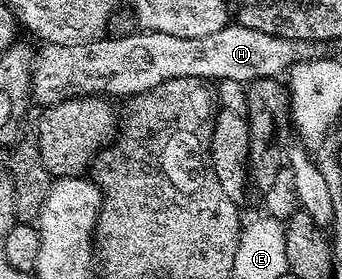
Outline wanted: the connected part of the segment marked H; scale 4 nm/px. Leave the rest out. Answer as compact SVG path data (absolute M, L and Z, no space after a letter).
M231 22L216 34L204 38L176 38L134 30L131 36L114 36L89 40L76 46L47 44L37 53L34 75L30 77L32 96L39 105L49 106L70 100L74 96L107 94L129 98L147 92L172 78L196 78L207 82L236 79L243 82L269 80L289 73L304 60L316 60L323 55L321 43L312 40L289 40L260 30L245 28Z

